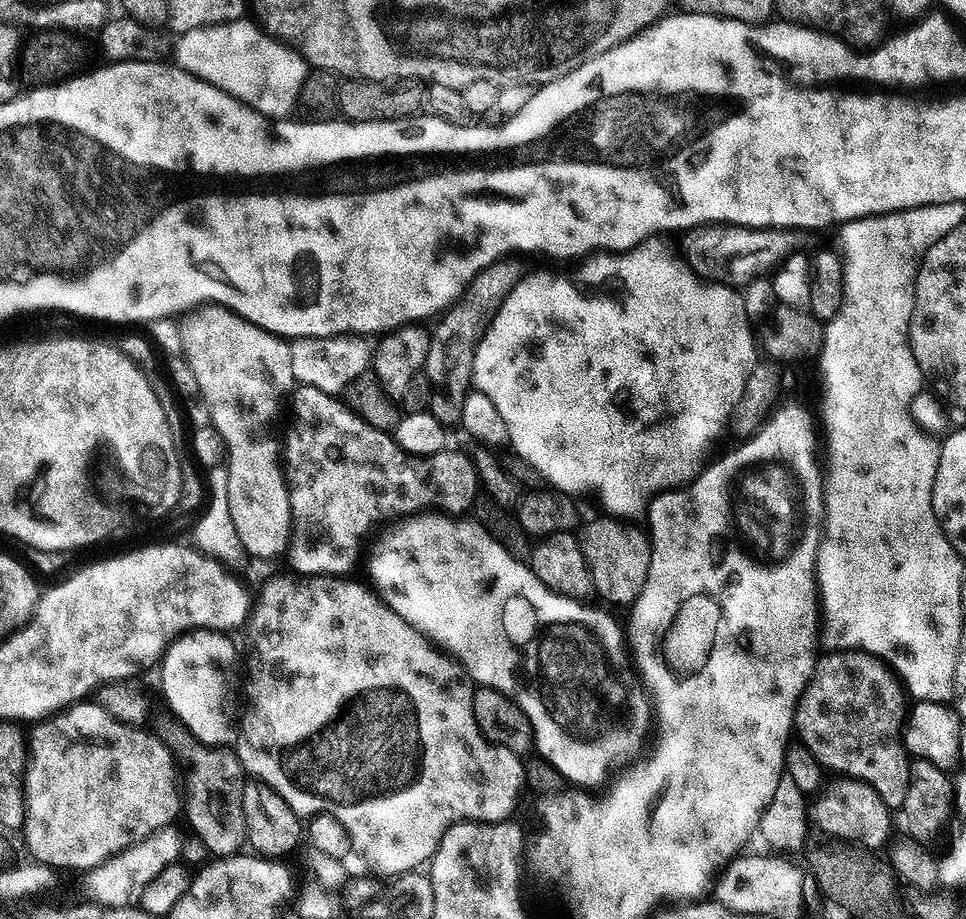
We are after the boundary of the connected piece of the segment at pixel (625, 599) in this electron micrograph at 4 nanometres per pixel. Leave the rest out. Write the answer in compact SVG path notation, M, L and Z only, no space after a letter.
M600 514L597 520L585 523L584 536L579 537L588 569L592 575L595 595L609 600L612 604L631 606L642 594L646 578L650 574L652 561L652 540L640 528L631 528L631 523L607 514Z

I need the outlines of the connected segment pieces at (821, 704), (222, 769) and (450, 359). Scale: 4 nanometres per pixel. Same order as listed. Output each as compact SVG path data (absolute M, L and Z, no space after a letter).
M835 649L823 654L797 704L797 733L804 734L806 747L822 767L866 781L890 809L905 807L912 765L902 739L908 712L905 685L885 661L869 652Z
M175 718L160 724L158 736L173 757L184 763L188 771L188 797L182 800L182 812L188 815L191 835L197 836L209 854L216 858L235 856L248 839L246 818L243 817L243 788L246 773L231 747L205 747Z
M504 260L494 262L481 270L469 282L468 289L464 292L464 295L439 317L438 323L440 325L436 329L434 327L431 329L432 345L428 351L428 361L424 364L424 372L427 373L429 380L437 389L444 388L445 394L453 402L459 401L464 393L469 391L472 384L472 362L476 350L476 341L480 339L481 333L501 301L507 298L507 295L516 288L517 283L518 275L516 276L516 268L512 265L512 262L505 262Z

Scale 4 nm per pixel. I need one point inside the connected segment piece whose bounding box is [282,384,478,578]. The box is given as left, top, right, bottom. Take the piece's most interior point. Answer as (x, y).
(344, 476)

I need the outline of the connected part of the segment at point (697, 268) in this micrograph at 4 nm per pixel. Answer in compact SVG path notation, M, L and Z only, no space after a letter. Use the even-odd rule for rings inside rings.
M705 224L685 231L683 236L685 256L683 259L690 265L692 271L703 279L713 282L727 281L732 286L743 286L761 274L771 273L773 269L783 264L793 250L801 247L800 240L796 237L799 235L791 228L747 228L741 224Z

